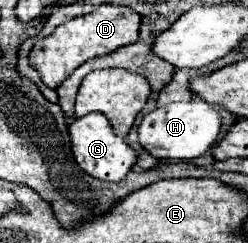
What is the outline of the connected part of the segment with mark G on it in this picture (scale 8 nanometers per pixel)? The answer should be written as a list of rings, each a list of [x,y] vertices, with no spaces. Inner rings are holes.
[[[91,112],[83,118],[75,118],[69,126],[69,136],[71,136],[71,150],[75,156],[75,162],[93,178],[107,180],[107,182],[119,182],[125,178],[125,174],[131,170],[131,166],[137,160],[137,154],[133,148],[125,144],[123,138],[115,136],[111,130],[111,124],[103,114]]]

